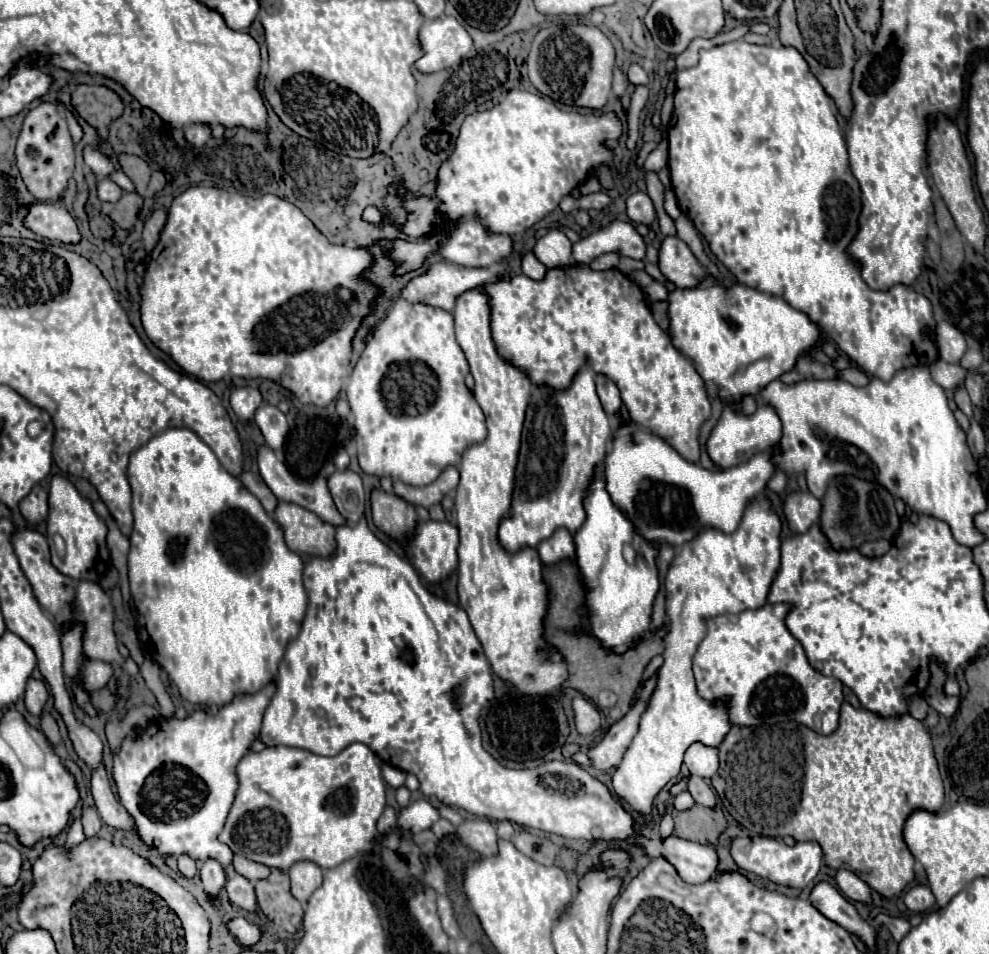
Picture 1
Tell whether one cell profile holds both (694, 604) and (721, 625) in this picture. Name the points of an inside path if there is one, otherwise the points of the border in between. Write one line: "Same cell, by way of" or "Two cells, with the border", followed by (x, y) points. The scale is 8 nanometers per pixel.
Two cells, with the border (694, 654), (703, 637), (706, 637), (705, 621), (707, 619), (715, 618), (722, 614), (738, 615), (744, 610), (757, 609)

